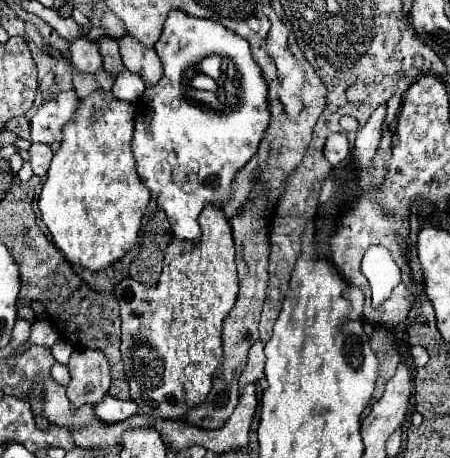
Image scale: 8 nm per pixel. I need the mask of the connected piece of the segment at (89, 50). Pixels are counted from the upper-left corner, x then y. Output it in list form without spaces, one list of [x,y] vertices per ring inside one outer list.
[[[79,37],[73,41],[71,57],[73,57],[71,59],[73,67],[77,71],[83,71],[83,73],[95,73],[103,63],[103,57],[101,57],[97,43],[89,41],[87,37]]]

